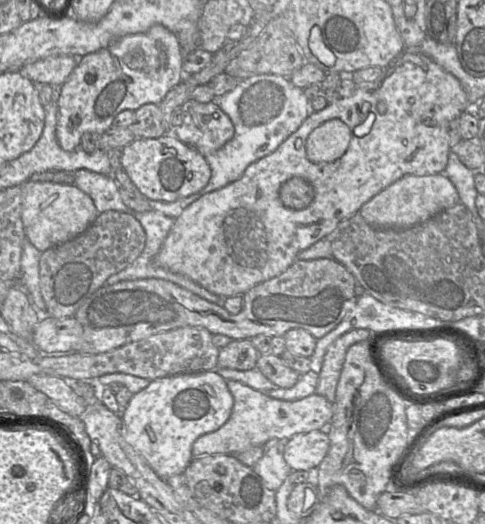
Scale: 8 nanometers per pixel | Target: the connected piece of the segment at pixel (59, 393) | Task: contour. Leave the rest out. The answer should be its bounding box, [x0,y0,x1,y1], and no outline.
[27,375,86,418]

